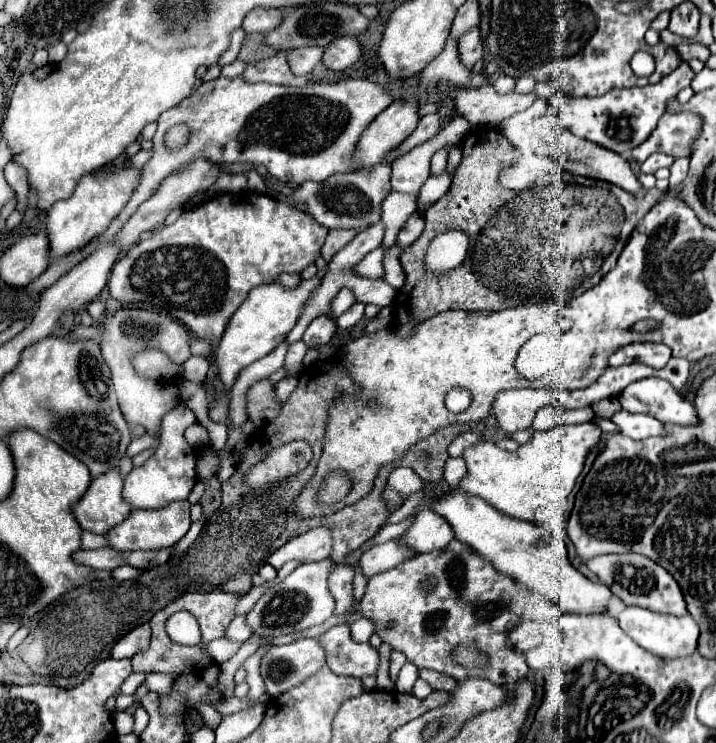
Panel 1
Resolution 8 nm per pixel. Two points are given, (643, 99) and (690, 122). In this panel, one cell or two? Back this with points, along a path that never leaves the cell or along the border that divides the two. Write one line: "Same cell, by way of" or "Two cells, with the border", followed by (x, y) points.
Two cells, with the border (630, 158), (631, 152), (650, 137), (654, 129), (657, 129), (659, 120), (667, 112)

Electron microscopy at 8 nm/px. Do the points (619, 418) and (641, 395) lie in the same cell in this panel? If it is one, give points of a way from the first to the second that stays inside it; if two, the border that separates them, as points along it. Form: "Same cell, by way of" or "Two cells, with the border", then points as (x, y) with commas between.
Two cells, with the border (621, 409), (625, 409), (630, 413), (651, 415), (670, 427)

